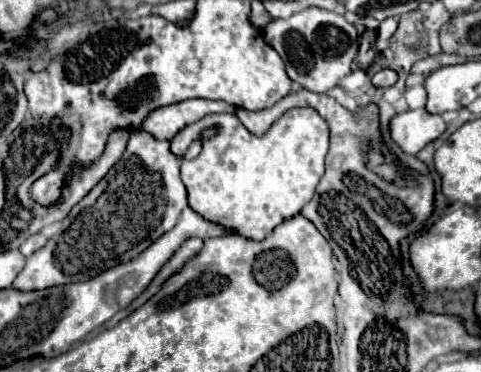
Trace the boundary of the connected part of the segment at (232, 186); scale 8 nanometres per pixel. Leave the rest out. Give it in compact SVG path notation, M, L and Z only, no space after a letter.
M303 107L303 109L291 109L287 111L263 137L251 135L237 115L233 113L215 113L205 115L203 119L187 125L171 139L173 153L185 153L187 147L205 125L221 125L221 135L209 139L203 143L203 151L189 161L183 161L181 165L181 179L189 193L189 207L205 217L207 221L213 221L221 225L225 231L235 231L237 235L243 235L253 241L263 241L279 223L285 219L295 217L315 195L315 187L323 175L323 161L329 149L329 129L327 123L321 119L321 115L315 109Z

